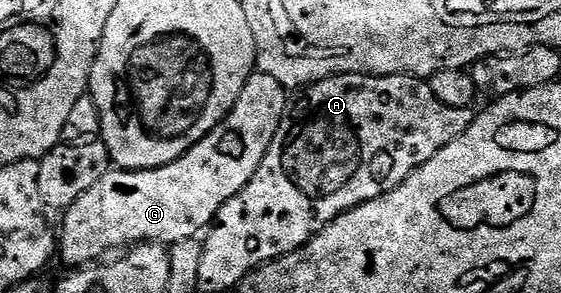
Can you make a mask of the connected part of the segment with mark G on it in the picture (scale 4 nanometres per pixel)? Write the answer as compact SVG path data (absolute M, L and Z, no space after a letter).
M256 71L244 83L240 99L236 99L226 118L187 153L155 169L111 168L100 183L84 191L61 214L62 237L60 233L56 241L60 261L62 257L63 263L70 265L66 267L85 267L127 247L143 243L169 247L209 230L220 207L256 175L286 115L287 100L286 88L272 75Z

